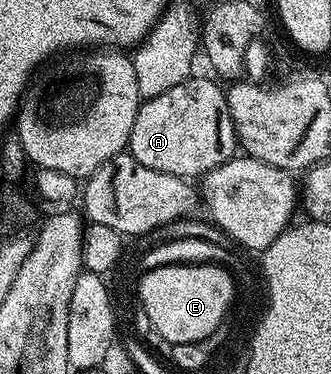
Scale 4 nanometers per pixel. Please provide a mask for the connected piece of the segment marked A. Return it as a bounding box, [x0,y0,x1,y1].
[127,76,237,180]

